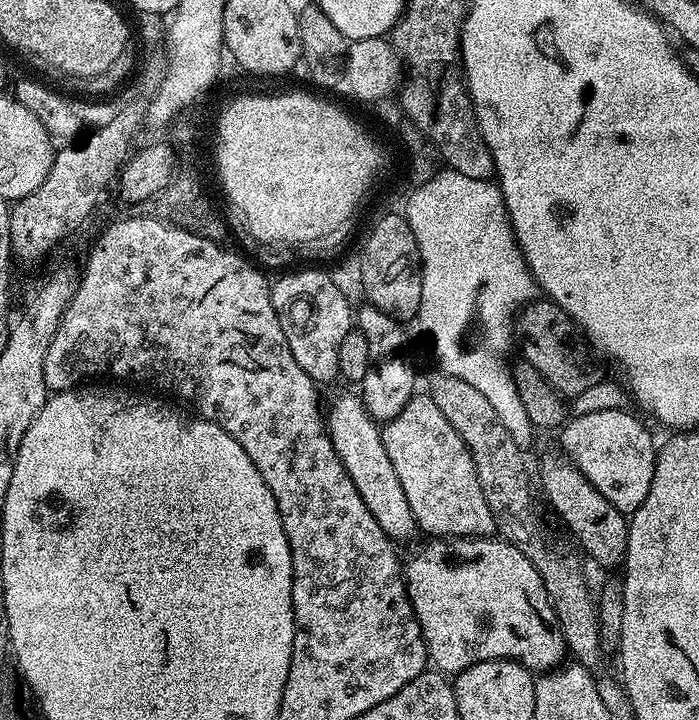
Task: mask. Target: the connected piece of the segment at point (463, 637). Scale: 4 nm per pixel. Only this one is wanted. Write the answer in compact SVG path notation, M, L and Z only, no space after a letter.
M492 536L479 538L432 538L427 541L409 560L403 565L404 583L408 585L408 597L412 602L412 608L420 622L420 629L424 634L424 641L428 646L428 659L439 671L445 674L459 674L470 666L481 664L487 660L516 660L523 668L533 674L545 674L561 667L563 656L566 656L566 645L560 620L556 617L554 606L546 594L546 586L530 558L522 554L522 550L510 541Z

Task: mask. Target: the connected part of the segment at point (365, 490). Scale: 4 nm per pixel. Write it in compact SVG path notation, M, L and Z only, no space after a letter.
M359 395L338 397L329 408L327 405L326 423L334 450L346 474L350 474L354 490L362 494L366 510L374 514L374 522L382 526L388 539L393 542L408 540L412 535L417 535L414 510L410 510L410 502L406 502L406 494L402 491L402 482L398 482L398 473L394 471L394 462L390 462L390 454L386 454L386 446L380 437L381 425L372 419L363 399Z

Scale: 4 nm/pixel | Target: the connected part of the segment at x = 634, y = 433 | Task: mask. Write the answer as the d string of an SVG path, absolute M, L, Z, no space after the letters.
M624 408L598 410L594 414L582 414L581 416L573 415L559 433L561 434L560 440L564 443L563 451L569 461L575 464L576 469L596 487L598 494L605 496L616 509L625 514L635 512L638 506L642 506L642 502L646 502L646 496L650 494L650 488L654 482L658 455L658 444L652 441L647 426L639 420L641 417L636 416L631 416Z

